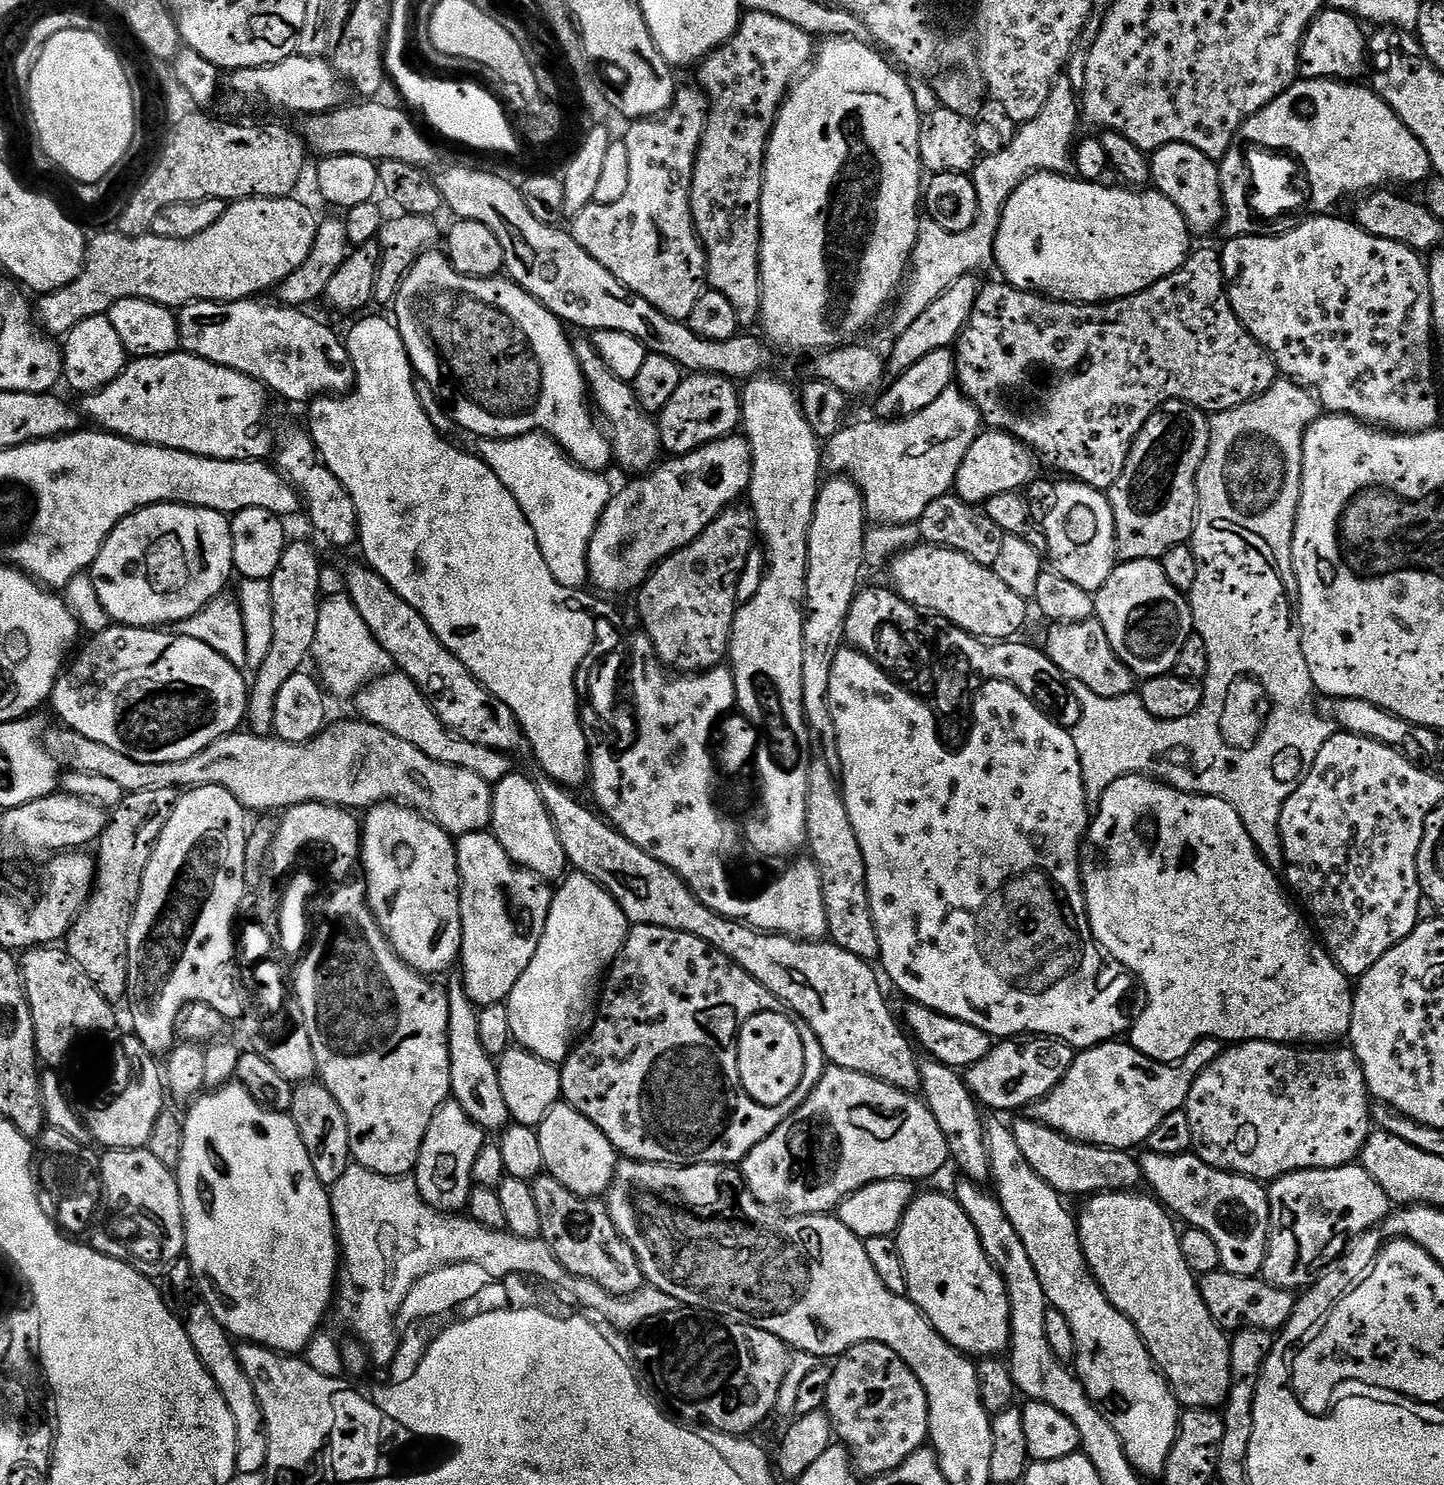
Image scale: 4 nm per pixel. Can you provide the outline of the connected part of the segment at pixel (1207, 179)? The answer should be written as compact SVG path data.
M1167 144L1157 148L1151 153L1152 184L1155 191L1161 192L1178 210L1182 212L1182 218L1186 218L1186 226L1193 237L1208 236L1215 228L1219 229L1224 220L1224 199L1222 198L1221 165L1211 160L1202 150L1198 150L1189 144Z

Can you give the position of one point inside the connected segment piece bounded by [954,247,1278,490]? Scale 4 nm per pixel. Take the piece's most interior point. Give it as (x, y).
(1075, 383)

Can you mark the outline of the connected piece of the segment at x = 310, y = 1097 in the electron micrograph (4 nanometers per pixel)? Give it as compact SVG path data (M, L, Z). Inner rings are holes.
M319 1082L295 1085L290 1115L294 1126L298 1126L298 1134L302 1134L302 1142L306 1146L306 1154L310 1154L310 1163L314 1165L314 1174L318 1174L318 1182L326 1186L338 1182L354 1161L350 1150L350 1126L346 1126L346 1114L342 1114L342 1106L334 1102L334 1094L330 1094L330 1090Z

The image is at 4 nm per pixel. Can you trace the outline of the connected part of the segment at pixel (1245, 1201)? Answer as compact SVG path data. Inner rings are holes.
M1145 1151L1143 1155L1139 1157L1140 1175L1153 1188L1155 1199L1173 1217L1181 1216L1187 1227L1206 1230L1206 1234L1214 1238L1223 1271L1256 1276L1268 1256L1268 1234L1272 1227L1268 1188L1248 1176L1211 1168L1195 1154L1171 1156Z

